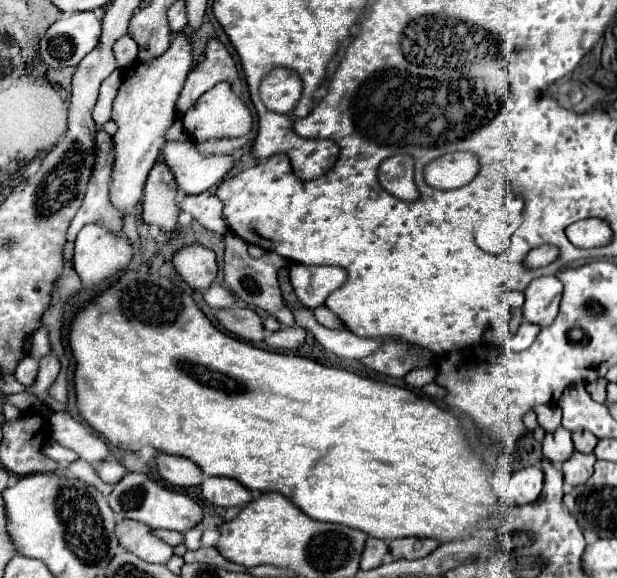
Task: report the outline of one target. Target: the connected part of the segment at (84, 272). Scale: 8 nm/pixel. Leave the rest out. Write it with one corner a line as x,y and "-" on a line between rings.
85,225
75,241
75,255
73,255
73,267
77,275
81,277
81,283
85,289
105,289
107,281
115,277
117,273
125,271
131,263
133,247
125,237
113,237
105,229
99,229
99,225

